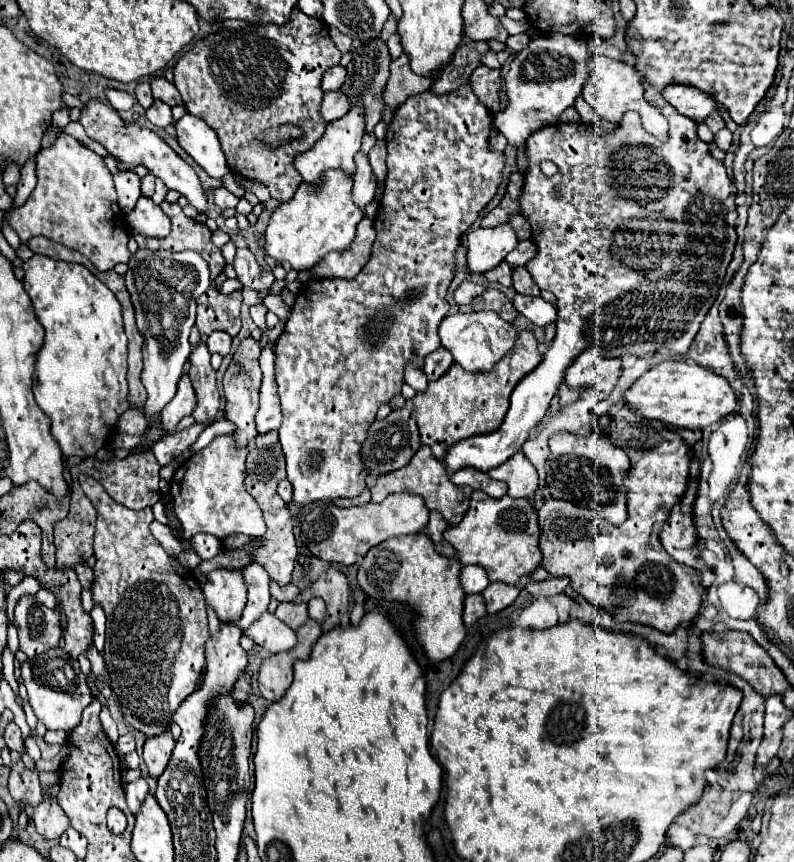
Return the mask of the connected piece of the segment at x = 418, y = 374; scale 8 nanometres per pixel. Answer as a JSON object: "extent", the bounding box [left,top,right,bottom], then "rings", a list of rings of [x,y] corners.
{"extent":[405,367,427,393],"rings":[[[407,367],[407,371],[405,371],[405,381],[407,381],[407,383],[409,383],[417,393],[421,393],[421,391],[427,389],[427,379],[425,379],[423,369]]]}

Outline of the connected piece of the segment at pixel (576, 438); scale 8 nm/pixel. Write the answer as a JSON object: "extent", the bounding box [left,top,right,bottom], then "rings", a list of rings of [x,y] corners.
{"extent":[545,429,629,525],"rings":[[[595,429],[591,435],[557,433],[549,439],[551,455],[545,463],[547,487],[553,499],[565,499],[579,507],[601,511],[603,517],[615,525],[627,519],[627,493],[623,479],[629,471],[629,457],[623,449],[613,445],[609,437]]]}

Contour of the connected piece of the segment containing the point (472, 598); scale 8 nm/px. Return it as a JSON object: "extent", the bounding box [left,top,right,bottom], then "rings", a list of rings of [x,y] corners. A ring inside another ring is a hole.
{"extent":[463,595,487,625],"rings":[[[467,595],[465,597],[465,611],[463,611],[465,625],[473,625],[485,613],[487,613],[485,611],[485,601],[483,601],[481,595]]]}

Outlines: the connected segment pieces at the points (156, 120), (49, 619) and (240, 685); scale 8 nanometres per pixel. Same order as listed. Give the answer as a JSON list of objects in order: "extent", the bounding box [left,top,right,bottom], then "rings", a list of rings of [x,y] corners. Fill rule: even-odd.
[{"extent":[147,101,173,127],"rings":[[[155,101],[149,109],[147,109],[147,119],[155,125],[155,127],[167,127],[173,123],[173,117],[171,117],[171,107],[161,103],[161,101]]]},{"extent":[15,595,61,659],"rings":[[[23,595],[15,607],[15,627],[19,633],[19,649],[33,659],[43,651],[57,647],[61,629],[59,613],[35,601],[35,595]]]},{"extent":[233,675,251,703],"rings":[[[241,675],[233,687],[233,699],[243,703],[243,701],[249,701],[249,695],[251,695],[251,679],[247,675]]]}]

